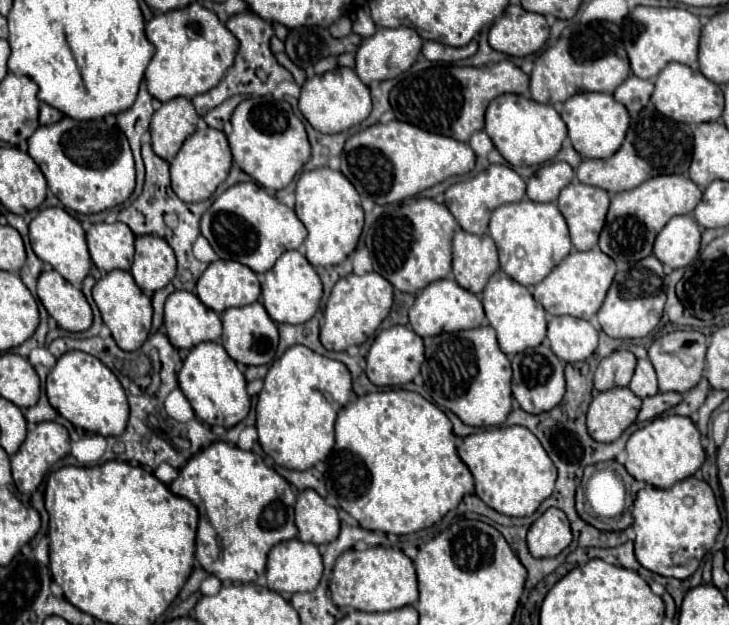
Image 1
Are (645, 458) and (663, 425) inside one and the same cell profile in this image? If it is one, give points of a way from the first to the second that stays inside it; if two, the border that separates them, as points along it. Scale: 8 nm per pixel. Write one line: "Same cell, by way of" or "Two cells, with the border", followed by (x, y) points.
Same cell, by way of (645, 459), (654, 452), (662, 440)

